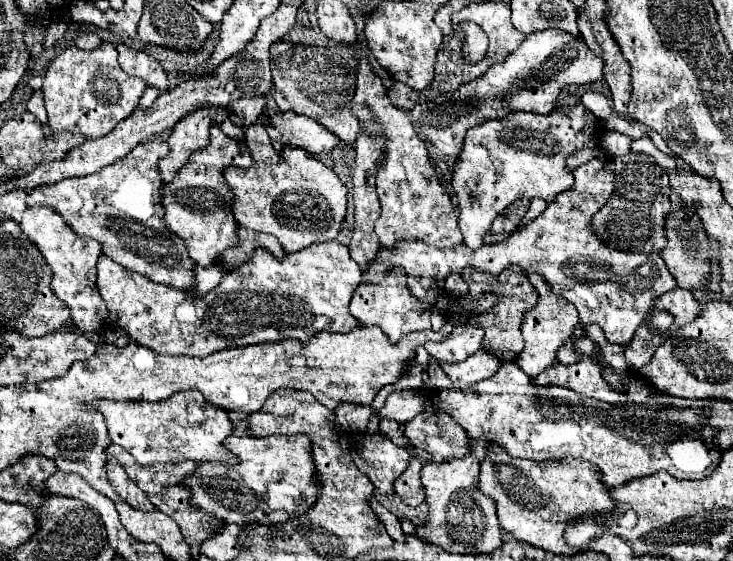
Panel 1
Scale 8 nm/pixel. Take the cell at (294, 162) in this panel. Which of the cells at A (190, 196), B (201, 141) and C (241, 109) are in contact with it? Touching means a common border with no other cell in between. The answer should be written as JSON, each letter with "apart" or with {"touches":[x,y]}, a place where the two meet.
{"A":{"touches":[232,190]},"B":"apart","C":"apart"}

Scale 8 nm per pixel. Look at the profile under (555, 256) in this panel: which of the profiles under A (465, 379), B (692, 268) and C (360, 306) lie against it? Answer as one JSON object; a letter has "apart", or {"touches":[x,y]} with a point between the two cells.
{"A":"apart","B":{"touches":[667,269]},"C":{"touches":[406,281]}}

